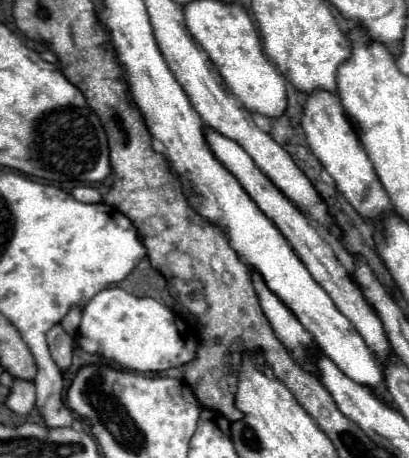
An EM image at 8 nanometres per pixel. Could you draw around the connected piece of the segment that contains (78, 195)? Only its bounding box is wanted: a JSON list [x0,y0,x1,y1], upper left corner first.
[72,185,102,203]

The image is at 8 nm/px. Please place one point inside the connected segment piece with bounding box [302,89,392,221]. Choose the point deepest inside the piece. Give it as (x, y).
(332, 139)

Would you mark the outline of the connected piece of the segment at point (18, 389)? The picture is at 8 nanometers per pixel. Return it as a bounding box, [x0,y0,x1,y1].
[6,379,36,415]

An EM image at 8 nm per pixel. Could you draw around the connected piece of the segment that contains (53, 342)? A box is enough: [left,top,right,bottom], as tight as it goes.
[46,325,74,373]

